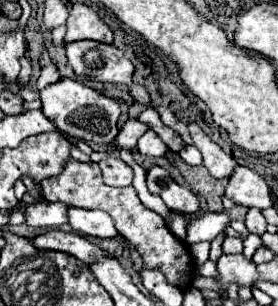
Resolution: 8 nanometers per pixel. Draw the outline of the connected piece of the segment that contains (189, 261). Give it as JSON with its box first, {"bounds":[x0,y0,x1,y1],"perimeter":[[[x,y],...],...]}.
{"bounds":[39,160,195,290],"perimeter":[[[69,160],[61,174],[57,174],[53,178],[47,178],[39,186],[41,186],[43,198],[47,202],[63,202],[67,206],[97,208],[97,210],[107,212],[113,218],[119,236],[123,240],[127,240],[143,256],[143,270],[159,270],[159,272],[165,274],[165,278],[171,286],[175,286],[179,290],[189,288],[193,272],[195,272],[195,262],[193,262],[193,256],[191,256],[187,244],[183,244],[167,228],[165,220],[157,212],[153,212],[153,210],[149,210],[141,204],[133,186],[111,188],[103,182],[101,170],[95,162],[83,164],[83,162],[77,162],[77,160]]]}

